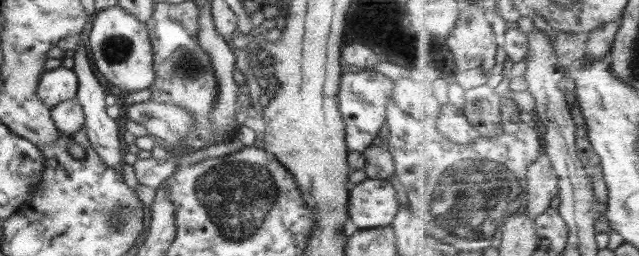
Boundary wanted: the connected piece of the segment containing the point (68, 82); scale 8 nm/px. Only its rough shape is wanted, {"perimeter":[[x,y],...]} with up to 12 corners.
{"perimeter":[[62,66],[45,70],[35,88],[50,110],[76,97],[76,75]]}

